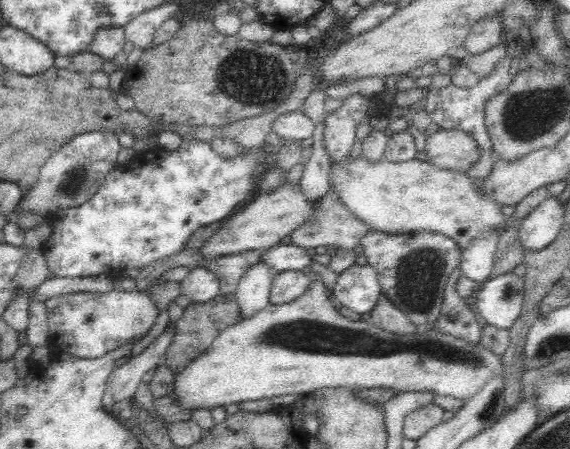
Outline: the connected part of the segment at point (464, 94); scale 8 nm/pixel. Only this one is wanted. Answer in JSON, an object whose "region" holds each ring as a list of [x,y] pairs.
{"region":[[[505,56],[497,62],[493,73],[490,73],[484,78],[480,78],[475,87],[460,88],[456,85],[449,85],[447,87],[432,88],[431,92],[426,94],[426,103],[424,111],[431,118],[431,122],[436,123],[441,130],[458,129],[467,134],[471,134],[471,138],[475,140],[477,149],[481,150],[479,159],[466,170],[466,174],[473,179],[486,178],[492,170],[494,162],[491,160],[491,142],[489,134],[487,134],[487,126],[485,125],[485,104],[489,98],[495,94],[504,92],[508,85],[512,82],[515,74],[519,73],[524,67],[522,60],[513,59],[513,57]]]}

